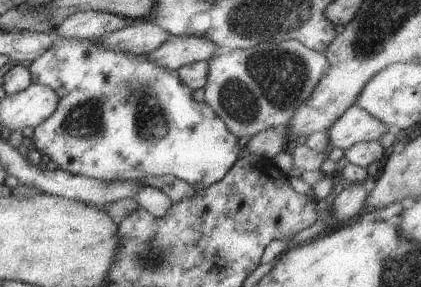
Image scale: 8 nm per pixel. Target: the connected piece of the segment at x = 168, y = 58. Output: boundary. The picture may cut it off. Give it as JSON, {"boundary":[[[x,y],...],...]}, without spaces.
{"boundary":[[[172,35],[168,42],[156,47],[146,56],[148,60],[152,60],[152,64],[177,71],[186,64],[210,60],[215,55],[216,45],[208,38]]]}

